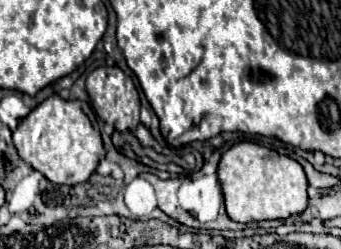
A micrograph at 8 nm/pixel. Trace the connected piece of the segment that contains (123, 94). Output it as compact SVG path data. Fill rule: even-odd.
M121 68L93 70L87 76L87 94L103 122L119 132L135 132L139 124L139 92Z

